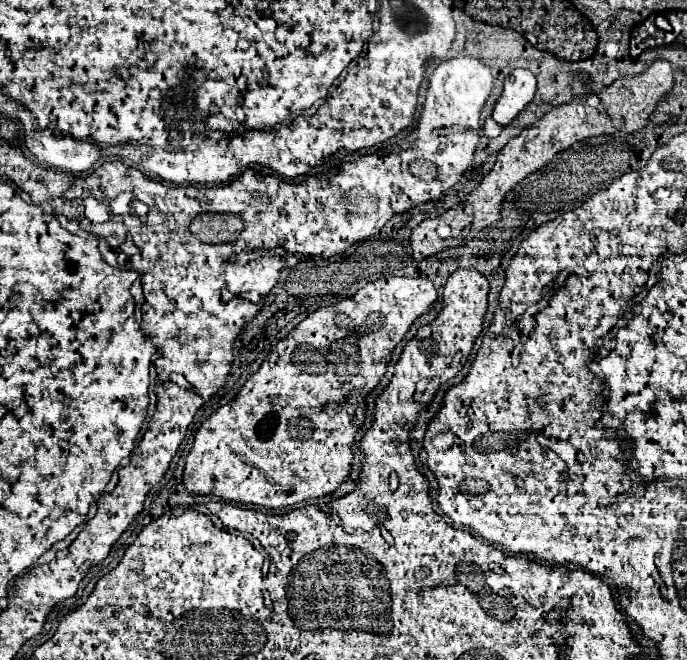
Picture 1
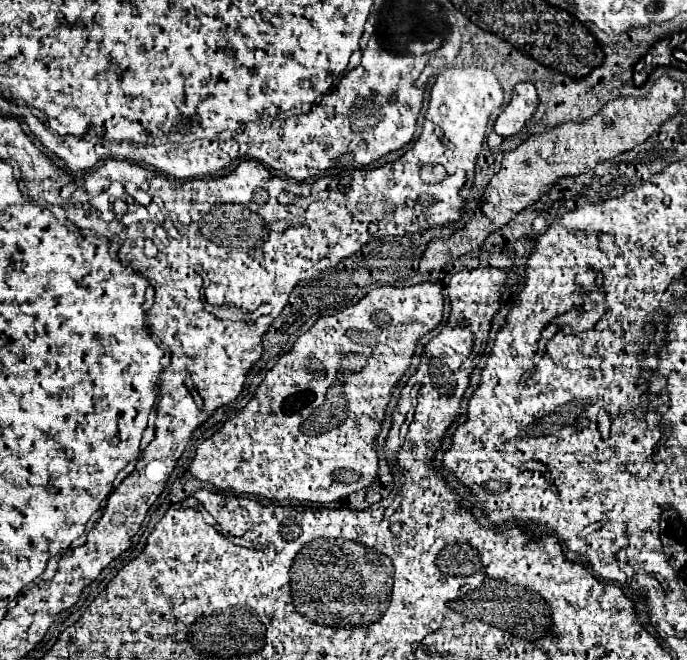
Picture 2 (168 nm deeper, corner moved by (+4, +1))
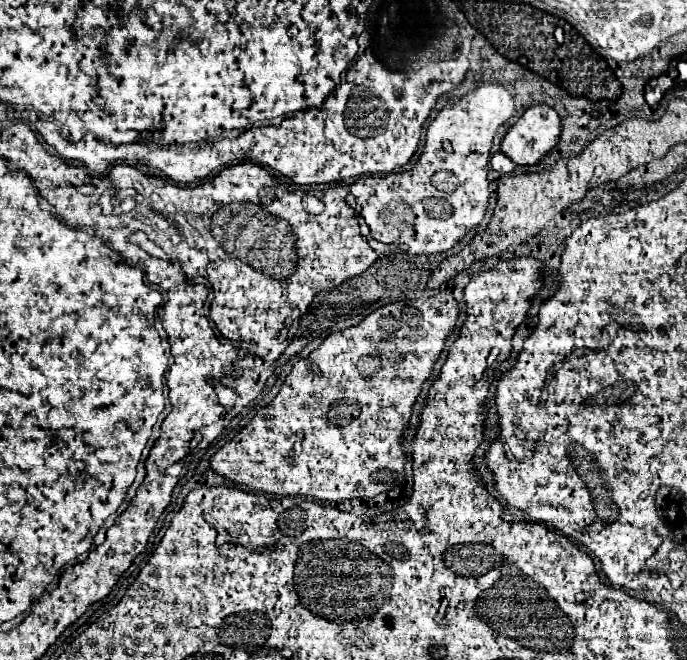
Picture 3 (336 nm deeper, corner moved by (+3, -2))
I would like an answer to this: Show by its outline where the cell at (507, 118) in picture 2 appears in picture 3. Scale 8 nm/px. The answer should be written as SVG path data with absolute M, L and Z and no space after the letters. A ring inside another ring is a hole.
M532 104L530 108L524 110L524 114L518 118L516 124L508 128L508 132L502 138L500 150L510 156L516 164L536 164L554 144L558 142L560 136L560 118L558 114L548 106L548 104Z

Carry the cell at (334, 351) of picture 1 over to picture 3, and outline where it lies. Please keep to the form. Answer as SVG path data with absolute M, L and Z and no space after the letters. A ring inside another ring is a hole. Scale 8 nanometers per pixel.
M438 292L438 294L428 296L428 298L382 304L376 312L366 316L360 324L330 334L320 344L320 348L316 348L306 360L298 360L292 366L290 376L286 376L286 380L284 380L278 396L272 400L272 404L258 410L258 414L248 422L248 426L244 426L228 444L224 444L210 458L210 470L220 474L222 478L226 478L230 482L236 482L240 486L248 486L248 490L258 490L262 494L274 494L274 496L306 496L310 500L320 500L320 502L340 502L340 500L348 500L348 498L372 498L380 492L390 490L394 484L400 482L400 476L404 470L404 452L402 452L400 440L402 440L402 430L408 426L408 420L410 420L412 402L414 402L420 386L424 384L424 380L430 376L432 366L444 348L444 340L454 328L456 316L458 316L458 304L452 298L452 294Z

